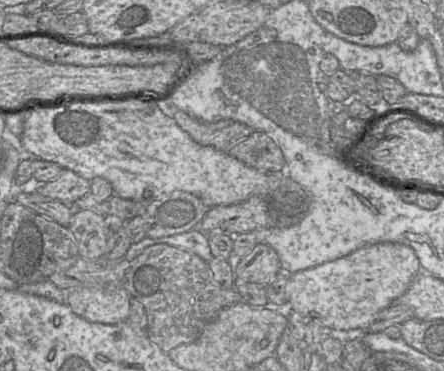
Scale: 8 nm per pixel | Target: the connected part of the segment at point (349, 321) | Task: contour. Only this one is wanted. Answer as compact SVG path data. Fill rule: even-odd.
M377 243L321 265L288 275L287 308L318 320L331 330L365 331L376 316L399 299L422 272L414 250L399 243Z

